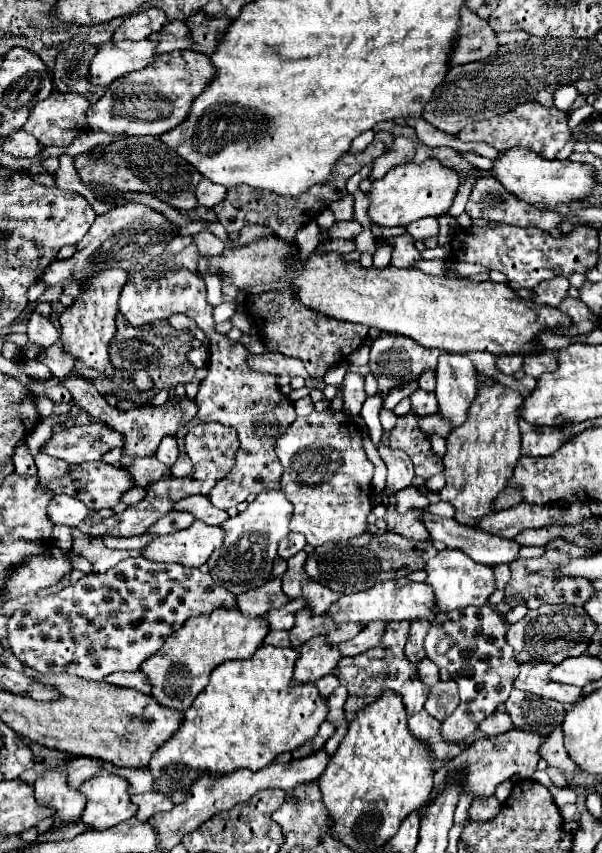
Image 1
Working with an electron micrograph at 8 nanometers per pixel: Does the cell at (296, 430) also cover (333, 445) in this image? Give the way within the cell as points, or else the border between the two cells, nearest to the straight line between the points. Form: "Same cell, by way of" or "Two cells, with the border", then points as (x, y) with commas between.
Same cell, by way of (319, 430)

